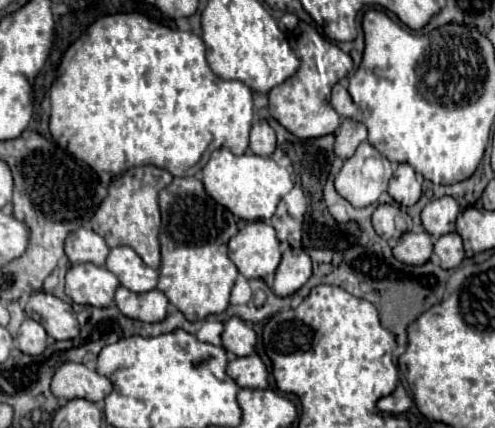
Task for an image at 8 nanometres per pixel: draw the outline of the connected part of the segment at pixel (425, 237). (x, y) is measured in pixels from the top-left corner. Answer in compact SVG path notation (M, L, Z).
M407 232L393 248L395 258L399 258L399 262L407 262L409 266L421 266L431 258L431 252L433 252L433 242L427 232L419 232L419 234Z

